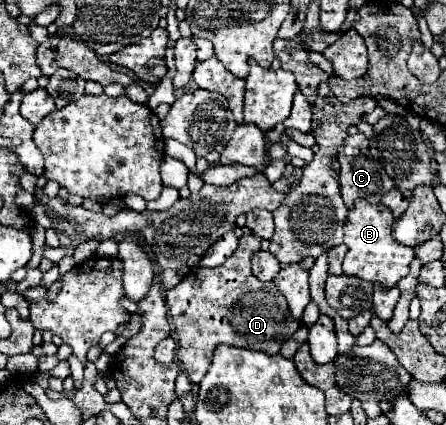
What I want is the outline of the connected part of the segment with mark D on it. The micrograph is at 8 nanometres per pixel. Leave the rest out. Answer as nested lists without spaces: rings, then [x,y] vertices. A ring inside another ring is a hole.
[[[250,263],[234,265],[226,279],[224,265],[214,269],[190,269],[176,287],[166,291],[166,305],[178,335],[178,361],[192,383],[200,383],[206,375],[216,345],[228,343],[276,355],[284,339],[300,327],[300,321],[292,319],[292,315],[290,321],[286,321],[288,305],[284,295],[278,293],[274,283],[258,281],[250,271]],[[224,315],[232,321],[224,321]]]

